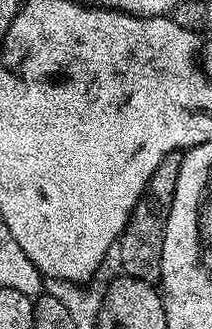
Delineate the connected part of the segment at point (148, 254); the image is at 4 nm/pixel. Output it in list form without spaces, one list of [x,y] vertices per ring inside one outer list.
[[[184,152],[169,153],[153,169],[137,205],[131,211],[125,229],[119,234],[117,255],[122,274],[131,275],[146,283],[158,284],[161,280],[161,249],[165,245],[165,225],[169,221],[169,209],[173,205],[173,193],[177,193],[177,176],[181,173]]]

